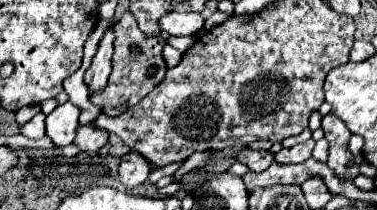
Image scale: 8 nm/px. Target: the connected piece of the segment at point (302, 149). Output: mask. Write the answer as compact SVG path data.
M306 140L306 142L302 142L302 144L298 144L298 146L292 146L292 148L282 148L278 154L276 154L276 158L274 158L274 162L276 164L296 164L296 162L300 162L300 160L308 160L310 158L310 152L312 152L312 148L314 148L314 140Z

